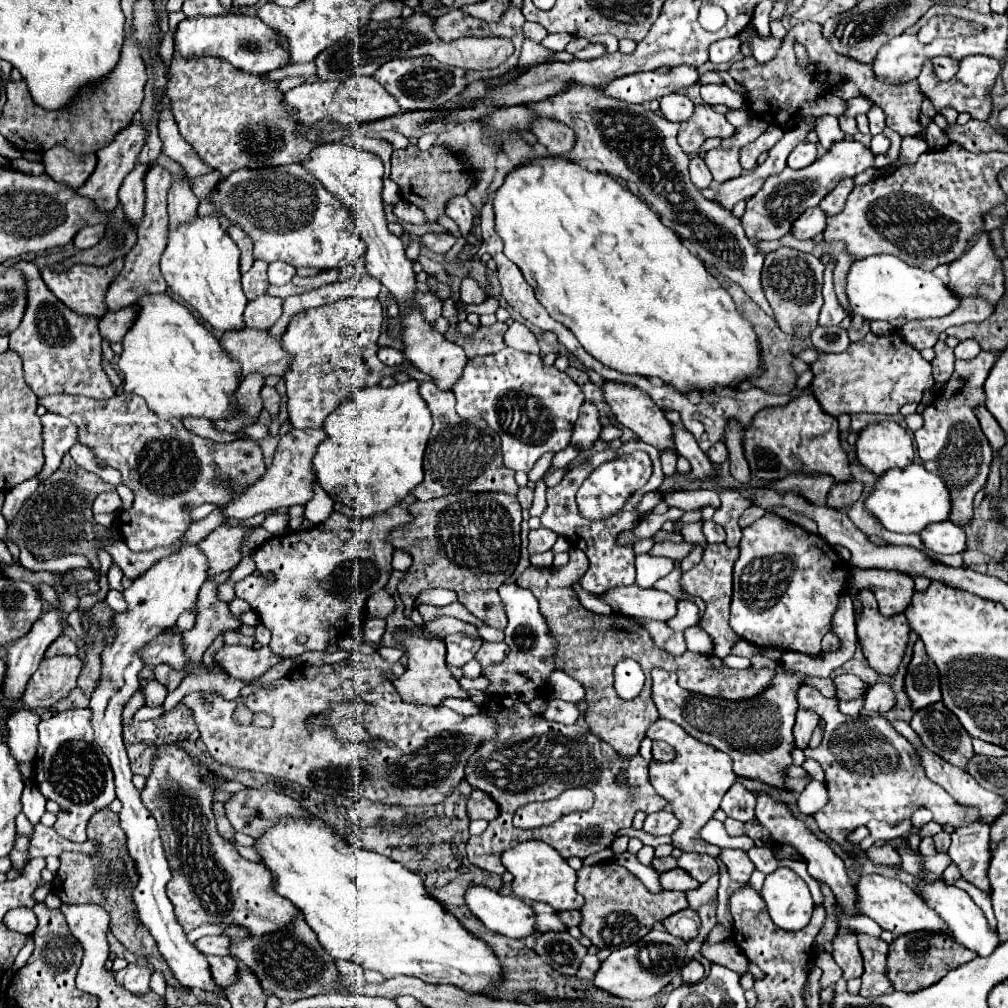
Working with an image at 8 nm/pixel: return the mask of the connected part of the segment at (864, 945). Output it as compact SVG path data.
M867 934L859 936L859 948L865 960L865 972L861 976L863 984L859 994L865 998L881 996L893 992L893 984L887 978L887 944L881 938L873 938Z

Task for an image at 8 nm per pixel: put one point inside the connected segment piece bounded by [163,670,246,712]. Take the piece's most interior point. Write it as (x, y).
(227, 687)

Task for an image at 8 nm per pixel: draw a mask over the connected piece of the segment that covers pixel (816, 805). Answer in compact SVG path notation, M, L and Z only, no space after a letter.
M811 780L805 790L797 796L797 808L801 814L815 814L827 804L827 788L821 782Z

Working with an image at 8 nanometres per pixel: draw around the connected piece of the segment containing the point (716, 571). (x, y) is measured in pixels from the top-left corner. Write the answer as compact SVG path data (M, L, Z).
M709 544L703 554L703 560L693 570L681 576L681 592L685 596L699 596L705 602L705 614L701 616L699 626L711 636L715 644L713 654L717 658L727 658L731 654L731 648L741 640L729 626L729 604L731 604L731 592L733 592L731 574L733 574L733 564L737 556L739 556L739 548L729 548L727 544Z

